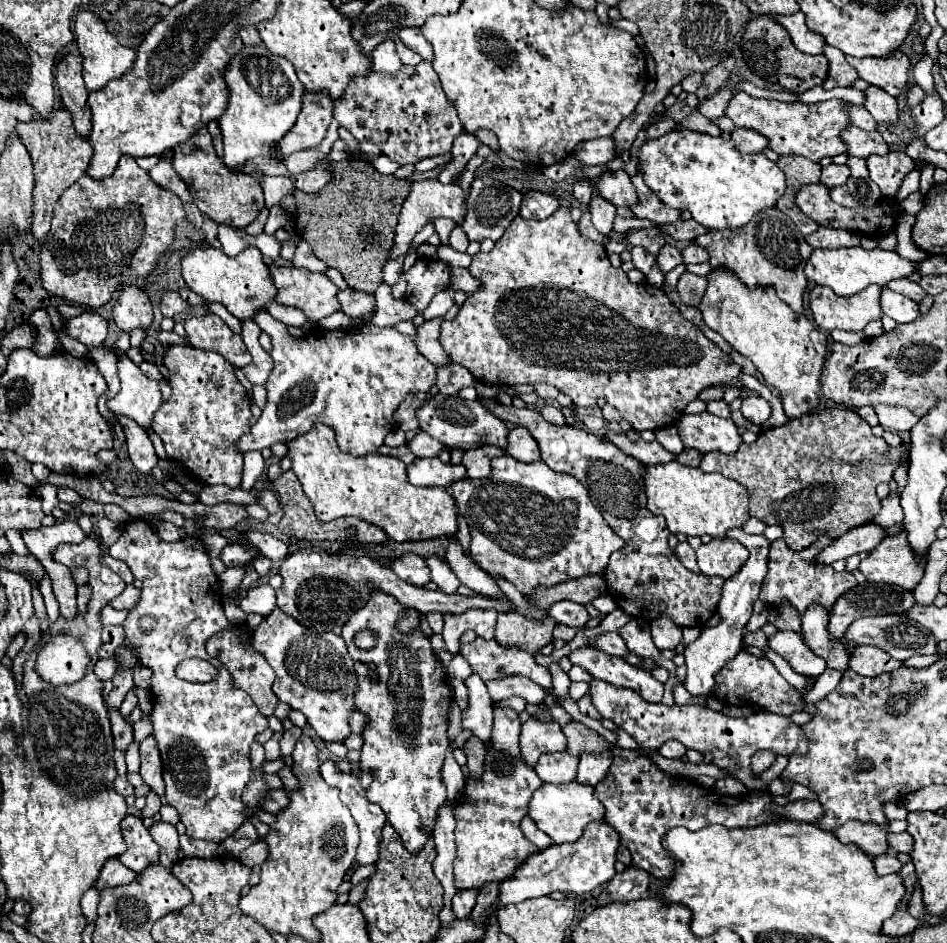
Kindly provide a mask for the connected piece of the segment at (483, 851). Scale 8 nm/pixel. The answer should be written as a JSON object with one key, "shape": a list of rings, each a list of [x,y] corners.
{"shape":[[[494,706],[494,730],[492,746],[488,748],[486,772],[480,780],[468,778],[468,786],[454,810],[456,818],[456,860],[454,878],[456,888],[476,888],[486,884],[502,884],[510,880],[514,872],[540,850],[520,832],[520,820],[528,814],[528,802],[542,786],[534,768],[526,766],[518,754],[518,714],[510,708]]]}

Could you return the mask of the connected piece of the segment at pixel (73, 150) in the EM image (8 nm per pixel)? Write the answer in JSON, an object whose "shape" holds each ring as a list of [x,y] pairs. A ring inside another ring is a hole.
{"shape":[[[56,110],[50,114],[50,118],[36,118],[34,122],[18,126],[18,136],[32,156],[34,176],[36,176],[32,234],[40,244],[44,244],[44,240],[50,232],[54,202],[60,198],[60,194],[68,186],[72,186],[82,174],[86,174],[86,168],[92,158],[92,146],[76,134],[68,110]]]}

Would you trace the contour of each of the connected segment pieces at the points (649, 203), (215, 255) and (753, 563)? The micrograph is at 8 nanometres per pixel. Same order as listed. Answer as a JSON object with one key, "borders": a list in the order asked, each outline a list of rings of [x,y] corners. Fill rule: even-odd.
{"borders":[[[[636,172],[632,176],[632,184],[636,186],[636,192],[640,198],[638,206],[630,208],[636,214],[636,218],[644,218],[644,220],[650,220],[654,224],[674,224],[674,222],[682,220],[680,210],[666,206],[658,196],[654,196],[652,190],[648,190],[640,172]]],[[[194,248],[182,260],[182,276],[192,292],[200,294],[206,302],[222,304],[240,322],[254,320],[254,316],[274,302],[278,294],[270,268],[264,264],[260,250],[254,248],[244,250],[244,254],[238,254],[238,258],[230,258],[218,248]]],[[[730,530],[728,538],[738,540],[740,544],[744,544],[750,552],[750,558],[746,560],[746,564],[742,566],[742,570],[724,582],[722,588],[722,598],[718,602],[718,612],[722,616],[722,622],[716,628],[704,628],[702,634],[698,636],[696,642],[688,644],[684,650],[684,658],[686,658],[686,680],[684,686],[690,694],[708,694],[714,686],[714,676],[718,674],[718,670],[722,670],[722,666],[726,666],[726,662],[730,662],[740,650],[742,650],[742,636],[744,636],[744,626],[748,622],[748,618],[752,616],[752,606],[754,600],[758,598],[758,590],[762,586],[762,580],[768,574],[768,550],[770,550],[770,540],[760,534],[760,536],[752,536],[746,534],[744,530]]]]}

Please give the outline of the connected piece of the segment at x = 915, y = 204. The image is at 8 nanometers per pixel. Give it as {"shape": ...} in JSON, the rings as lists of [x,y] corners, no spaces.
{"shape":[[[918,191],[902,200],[900,207],[906,213],[916,215],[922,209],[923,203],[924,198]]]}

